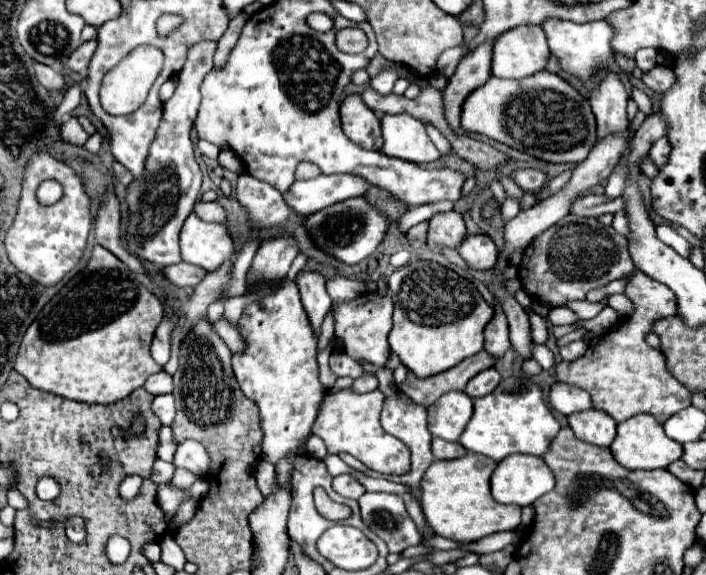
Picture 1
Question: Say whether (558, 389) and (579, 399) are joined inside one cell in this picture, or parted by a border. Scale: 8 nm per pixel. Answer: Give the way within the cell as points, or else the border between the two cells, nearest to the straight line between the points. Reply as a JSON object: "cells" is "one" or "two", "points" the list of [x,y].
{"cells":"one","points":[[572,399]]}

